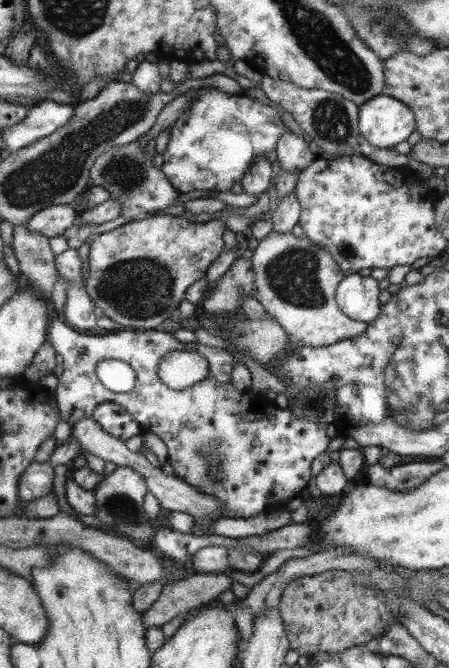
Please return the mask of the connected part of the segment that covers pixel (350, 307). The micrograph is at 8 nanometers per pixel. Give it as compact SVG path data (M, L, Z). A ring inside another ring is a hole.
M345 276L341 280L341 286L337 286L337 302L341 312L357 322L375 322L375 318L379 318L381 314L381 304L377 298L381 290L377 288L377 284L379 282L371 276Z

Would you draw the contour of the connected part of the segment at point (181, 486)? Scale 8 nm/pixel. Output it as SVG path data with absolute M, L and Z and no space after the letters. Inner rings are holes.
M83 418L83 420L75 422L75 424L71 424L71 438L77 440L83 450L91 452L93 456L97 456L97 458L101 458L101 460L105 460L105 462L113 462L113 464L117 464L119 468L121 468L121 466L131 466L133 470L137 470L137 474L141 474L141 476L145 478L145 482L149 484L149 492L153 494L153 498L157 498L157 502L159 502L159 506L161 506L163 512L175 512L175 510L177 510L177 512L187 512L187 514L191 514L195 520L199 520L199 518L201 518L201 520L203 520L203 518L219 518L219 516L215 516L215 514L223 508L219 498L215 498L215 496L211 496L211 494L207 496L207 494L203 494L203 492L187 486L183 480L177 480L175 476L165 476L165 474L161 472L161 468L153 468L153 466L145 460L143 452L131 452L131 450L125 446L123 440L107 434L107 432L101 428L101 424L95 422L93 418Z

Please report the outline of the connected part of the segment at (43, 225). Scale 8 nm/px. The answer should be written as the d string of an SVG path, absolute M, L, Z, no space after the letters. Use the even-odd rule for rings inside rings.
M51 206L51 208L43 208L41 212L37 212L25 226L29 228L29 232L41 234L49 240L49 238L63 236L65 230L73 226L75 218L79 218L79 214L75 214L75 208Z

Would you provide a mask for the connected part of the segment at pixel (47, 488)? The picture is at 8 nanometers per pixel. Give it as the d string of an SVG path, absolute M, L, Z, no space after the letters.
M47 462L31 464L19 478L19 500L23 504L33 502L49 492L53 492L53 466Z

